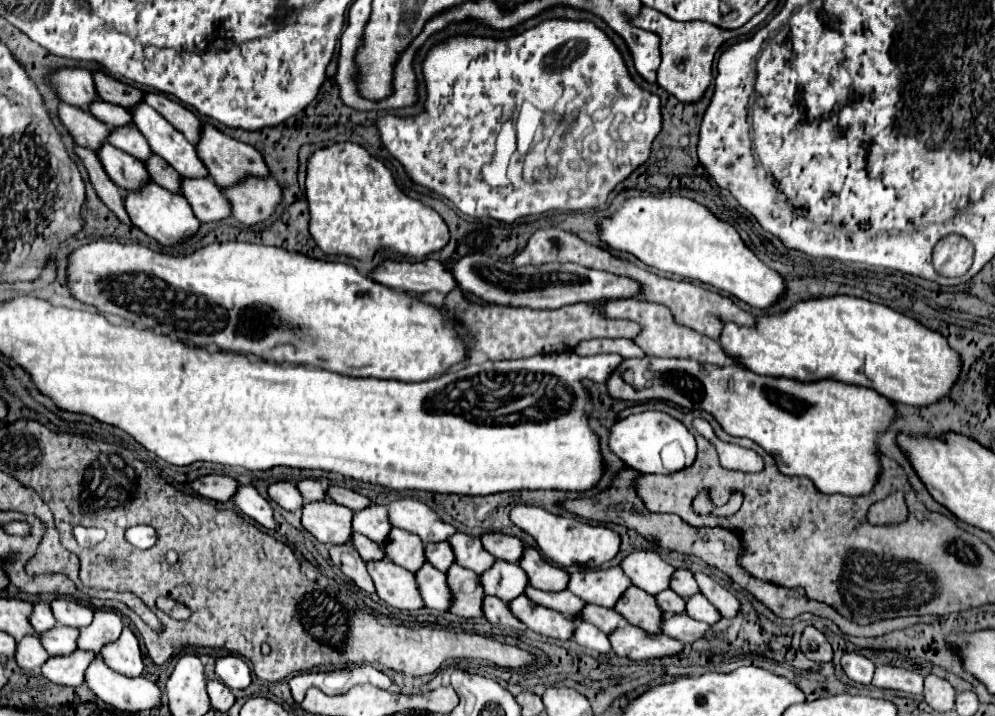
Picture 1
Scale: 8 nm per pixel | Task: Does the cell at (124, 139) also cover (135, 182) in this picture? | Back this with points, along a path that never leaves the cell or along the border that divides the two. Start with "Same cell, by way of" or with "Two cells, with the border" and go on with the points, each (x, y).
Two cells, with the border (107, 143), (143, 161)

